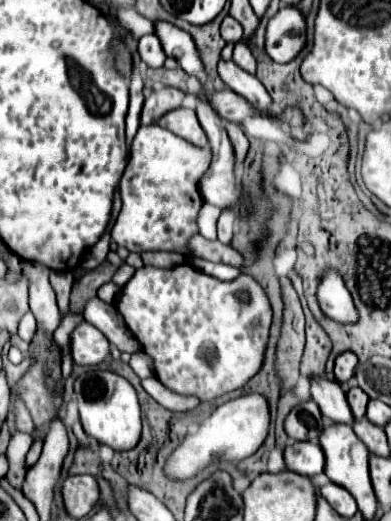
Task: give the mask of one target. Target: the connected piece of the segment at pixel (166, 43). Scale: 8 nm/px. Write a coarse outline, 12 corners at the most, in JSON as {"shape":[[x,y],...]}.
{"shape":[[157,21],[167,57],[187,75],[207,83],[203,59],[187,31]]}

